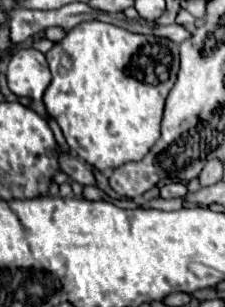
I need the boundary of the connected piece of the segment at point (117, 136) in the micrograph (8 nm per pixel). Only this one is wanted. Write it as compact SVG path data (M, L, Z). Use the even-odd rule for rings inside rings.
M87 21L71 29L59 43L53 45L53 49L47 53L47 63L51 67L53 81L43 95L43 103L47 113L61 127L69 147L99 171L141 161L159 139L165 99L175 85L179 71L179 45L165 37L137 35L117 25ZM61 59L71 61L67 75L59 75L57 71Z

